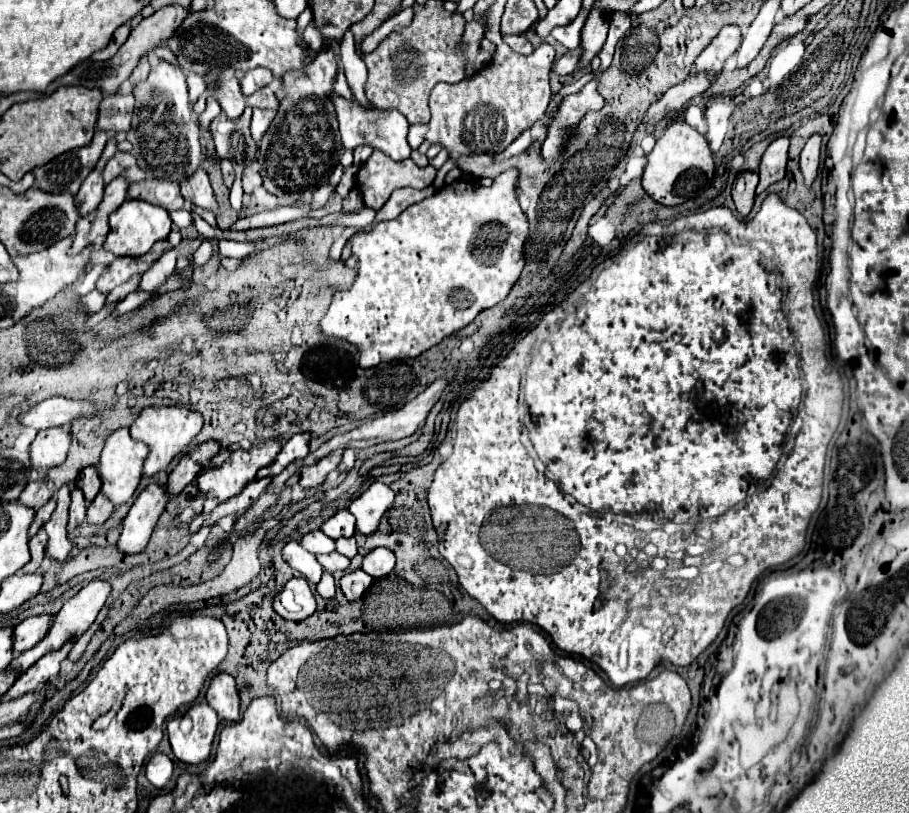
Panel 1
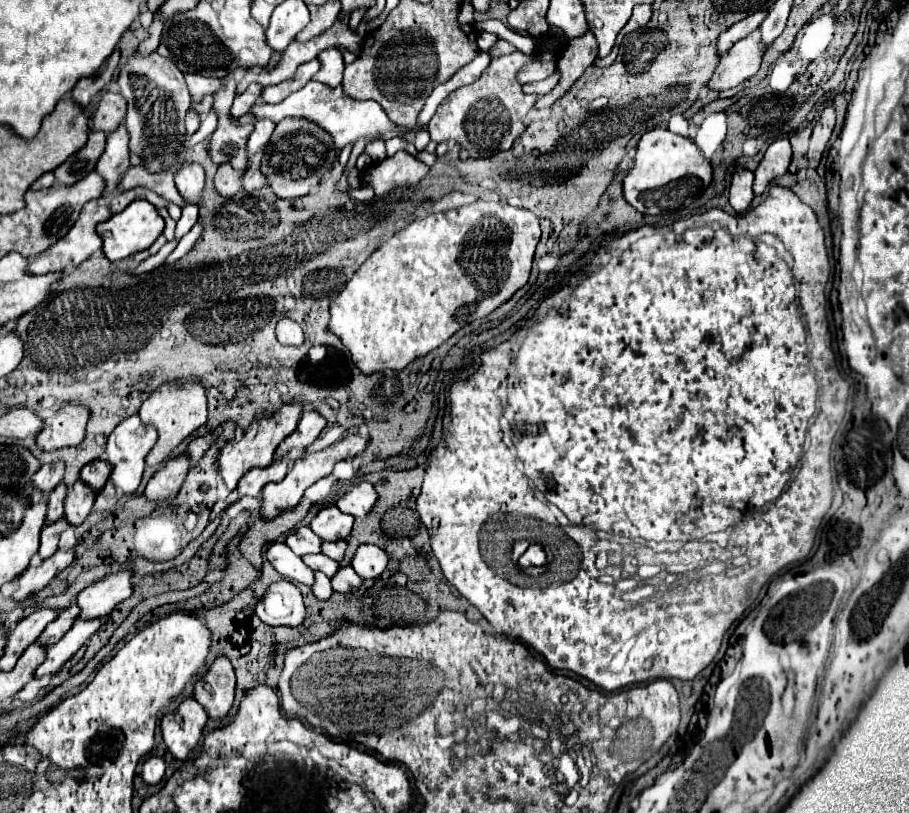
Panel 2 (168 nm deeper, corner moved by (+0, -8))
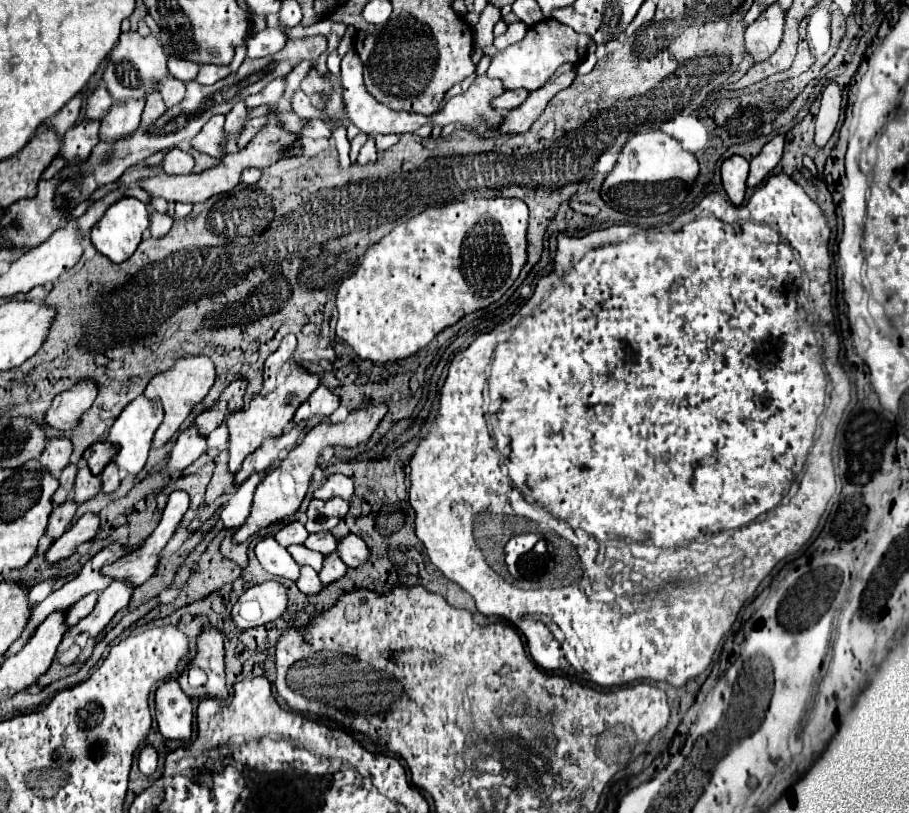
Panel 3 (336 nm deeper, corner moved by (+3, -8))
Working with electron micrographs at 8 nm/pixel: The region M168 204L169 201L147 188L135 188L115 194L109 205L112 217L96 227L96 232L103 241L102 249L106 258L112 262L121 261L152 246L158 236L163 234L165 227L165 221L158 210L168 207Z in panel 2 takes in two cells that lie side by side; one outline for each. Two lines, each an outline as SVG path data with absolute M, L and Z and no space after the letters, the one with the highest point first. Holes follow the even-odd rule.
M135 188L125 191L125 193L115 194L110 201L110 209L113 214L122 212L125 207L128 207L130 203L136 200L145 200L152 203L157 210L168 207L169 201L157 195L156 192L147 188Z
M136 200L120 213L115 213L110 219L96 227L96 232L103 241L103 252L109 261L121 261L139 251L144 251L154 244L159 235L163 234L165 221L158 213L157 207L145 200Z

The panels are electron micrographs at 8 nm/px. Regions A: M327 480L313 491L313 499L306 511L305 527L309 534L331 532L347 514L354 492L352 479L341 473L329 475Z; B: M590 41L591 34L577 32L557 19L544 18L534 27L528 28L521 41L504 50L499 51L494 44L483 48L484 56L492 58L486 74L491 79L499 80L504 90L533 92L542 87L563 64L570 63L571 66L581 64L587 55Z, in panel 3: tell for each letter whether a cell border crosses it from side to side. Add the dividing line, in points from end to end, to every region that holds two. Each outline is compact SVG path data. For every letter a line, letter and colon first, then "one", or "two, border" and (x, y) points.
A: two, border (314, 498), (325, 499), (333, 495), (340, 495), (348, 502)
B: one

